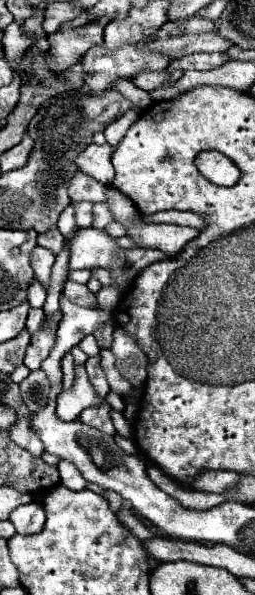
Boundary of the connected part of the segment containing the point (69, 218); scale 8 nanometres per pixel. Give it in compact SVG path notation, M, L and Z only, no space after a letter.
M69 205L63 213L60 214L57 227L64 237L67 237L75 228L75 209Z

